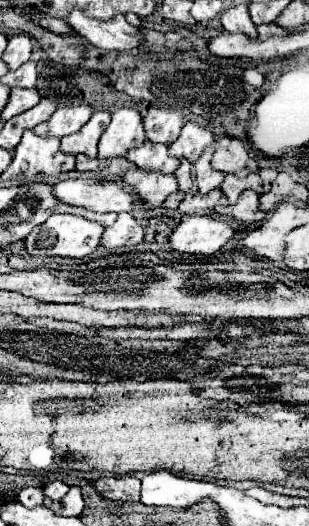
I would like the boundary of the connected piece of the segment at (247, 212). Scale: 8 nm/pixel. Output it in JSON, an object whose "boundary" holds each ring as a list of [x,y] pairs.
{"boundary":[[[253,189],[243,191],[239,195],[239,199],[237,199],[235,205],[215,207],[215,211],[219,215],[227,215],[231,219],[237,219],[237,221],[241,221],[245,225],[251,225],[251,223],[257,223],[257,221],[267,219],[267,213],[259,209],[259,195]]]}

